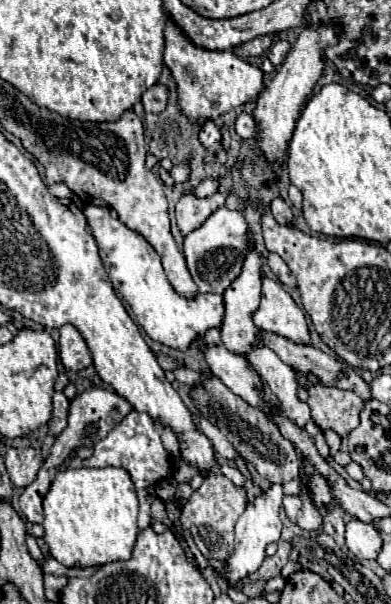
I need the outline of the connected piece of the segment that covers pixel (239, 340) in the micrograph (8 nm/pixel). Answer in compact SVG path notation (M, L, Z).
M249 240L249 252L245 256L241 274L223 292L225 316L223 316L223 324L221 324L221 344L229 352L243 356L243 358L247 358L247 354L253 352L253 348L261 344L261 336L263 336L263 330L257 328L253 322L253 314L257 312L259 300L261 300L261 280L263 280L263 256L255 250L253 240Z

